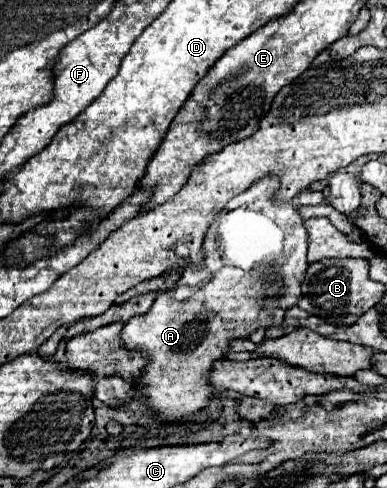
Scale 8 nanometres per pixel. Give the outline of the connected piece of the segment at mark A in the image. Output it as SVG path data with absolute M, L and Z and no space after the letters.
M265 177L263 181L259 181L257 185L249 187L247 191L243 191L241 195L233 197L225 207L223 213L217 215L217 219L211 223L211 227L207 229L207 237L205 237L205 243L203 243L203 249L205 249L205 259L207 259L207 265L201 267L201 269L195 269L195 267L189 267L181 279L177 281L175 289L167 291L167 293L159 293L153 307L145 313L145 315L139 315L139 317L133 317L121 331L121 343L125 343L129 349L137 349L141 353L147 353L151 357L151 363L147 365L145 373L143 373L143 379L145 379L145 387L147 389L147 403L155 407L155 417L159 419L165 419L165 421L177 421L177 419L187 419L195 413L199 413L201 409L205 409L209 405L209 401L213 399L213 387L209 385L209 373L213 369L213 363L225 359L225 355L231 351L229 349L229 343L233 339L247 339L253 331L257 329L271 329L271 327L279 327L283 323L283 317L285 317L285 311L291 309L293 305L297 305L297 301L301 299L301 285L305 281L305 271L307 271L307 233L305 233L305 227L303 227L303 219L299 217L299 213L295 211L293 203L279 203L275 201L275 193L279 189L279 181L277 177Z

